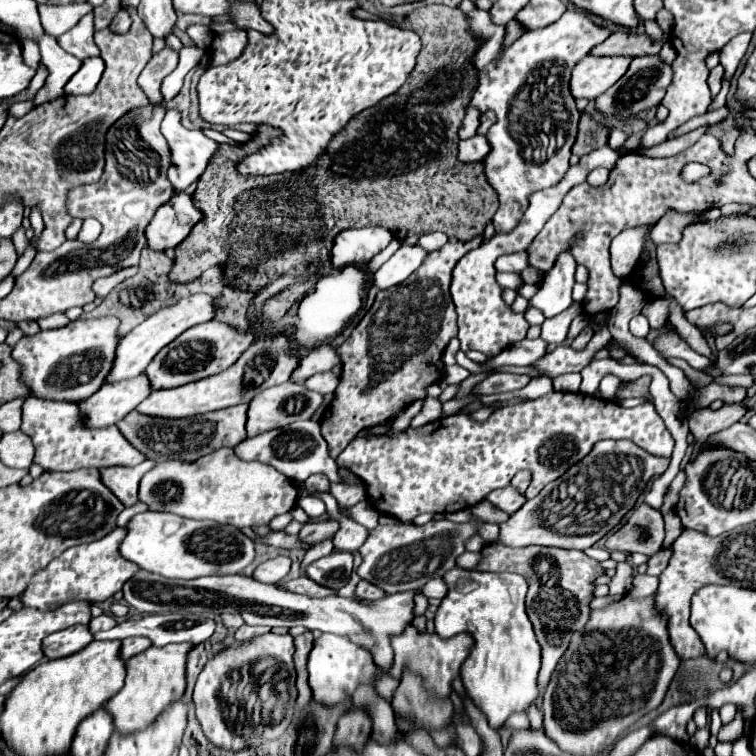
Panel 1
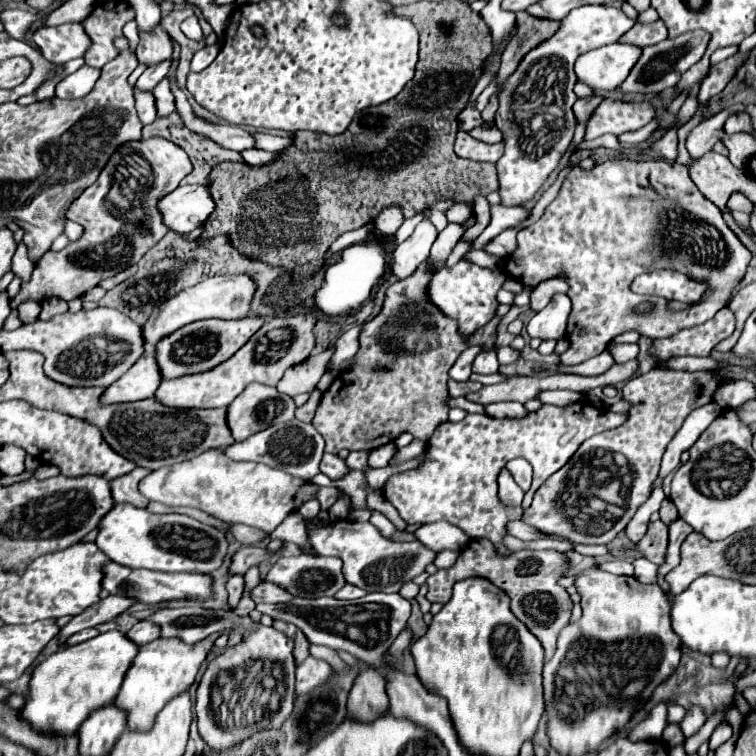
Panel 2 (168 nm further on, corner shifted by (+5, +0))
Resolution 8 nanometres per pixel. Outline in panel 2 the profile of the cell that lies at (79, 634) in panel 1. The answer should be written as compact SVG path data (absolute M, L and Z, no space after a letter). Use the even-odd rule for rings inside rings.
M108 596L104 600L100 600L98 604L94 604L92 608L88 608L88 612L82 612L78 616L74 616L62 630L60 630L60 640L58 644L64 646L66 640L90 626L98 626L98 622L108 622L112 618L116 618L118 614L122 614L126 608L130 608L134 604L134 600L122 598L122 596Z

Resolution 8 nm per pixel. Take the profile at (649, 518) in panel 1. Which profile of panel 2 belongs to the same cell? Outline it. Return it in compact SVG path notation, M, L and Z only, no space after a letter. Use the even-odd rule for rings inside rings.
M656 520L656 522L648 522L648 530L644 538L634 544L634 550L638 550L650 562L662 564L666 556L666 544L668 544L668 526Z

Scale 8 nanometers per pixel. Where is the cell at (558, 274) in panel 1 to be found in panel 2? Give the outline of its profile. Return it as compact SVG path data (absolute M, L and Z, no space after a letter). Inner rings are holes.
M554 294L550 304L540 310L526 326L530 338L554 338L560 340L562 336L566 336L566 324L568 324L568 312L570 312L570 298L566 294Z

